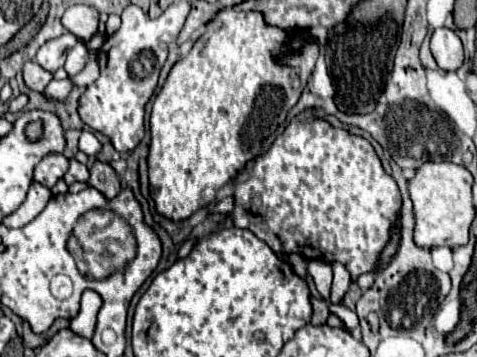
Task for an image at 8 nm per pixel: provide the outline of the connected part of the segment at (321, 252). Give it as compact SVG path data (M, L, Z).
M312 112L296 116L284 134L276 138L274 146L256 162L250 178L236 184L234 224L256 234L274 252L298 252L308 260L338 260L348 268L352 280L356 280L372 270L378 254L388 242L388 228L400 210L400 192L394 178L384 172L368 140L332 128L324 120L312 122L310 118Z

